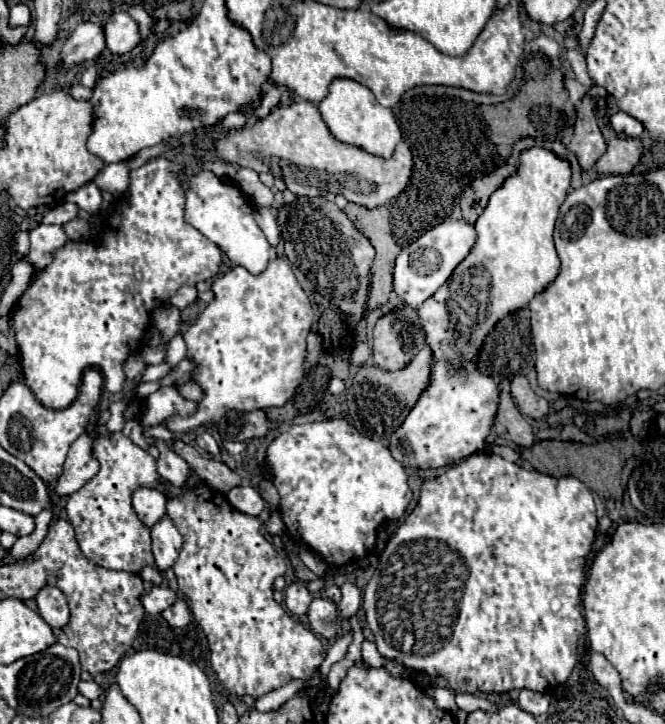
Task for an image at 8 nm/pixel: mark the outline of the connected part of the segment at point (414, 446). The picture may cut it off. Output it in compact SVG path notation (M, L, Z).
M530 147L522 151L516 173L512 173L512 177L508 177L508 181L504 181L504 185L492 193L484 213L474 223L478 237L472 253L468 253L468 257L456 267L456 273L452 273L452 277L418 307L420 321L426 329L426 345L434 351L432 383L422 393L416 407L408 413L400 429L390 437L388 449L392 457L400 461L400 465L410 469L438 469L460 463L464 457L484 449L484 441L492 429L498 409L498 385L490 377L480 375L474 357L478 355L486 335L502 317L526 307L534 295L538 295L556 279L560 271L560 259L554 249L552 233L560 203L570 189L570 179L570 161L558 157L554 151L544 147Z

